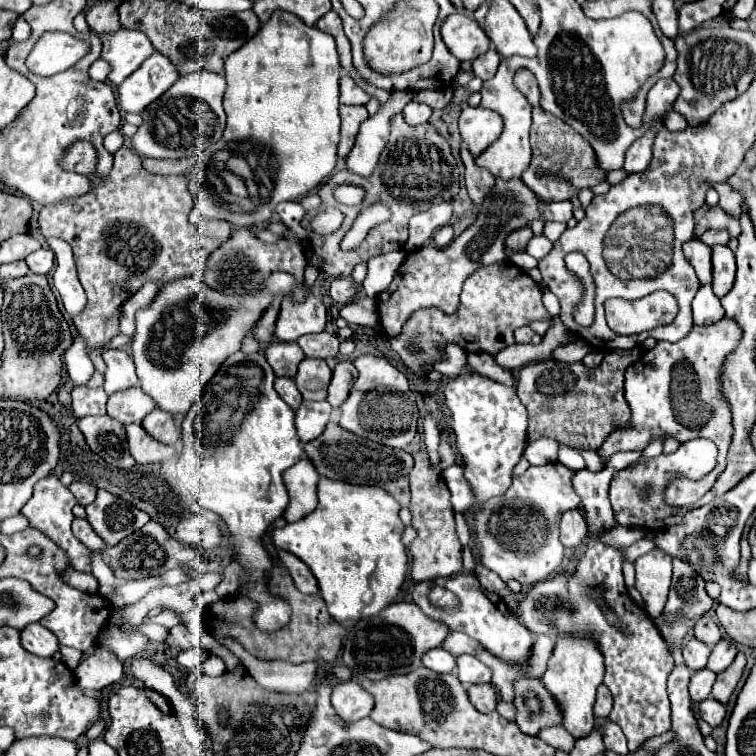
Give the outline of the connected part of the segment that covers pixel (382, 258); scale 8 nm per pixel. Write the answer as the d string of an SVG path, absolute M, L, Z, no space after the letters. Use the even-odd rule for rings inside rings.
M390 251L390 253L382 253L382 255L376 255L374 259L370 259L366 263L368 267L368 273L366 273L366 279L364 279L364 291L368 297L376 297L378 293L382 293L394 279L400 263L404 261L404 251Z

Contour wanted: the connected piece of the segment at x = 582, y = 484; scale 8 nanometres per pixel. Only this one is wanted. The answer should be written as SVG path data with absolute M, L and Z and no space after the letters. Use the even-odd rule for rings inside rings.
M618 451L610 457L604 471L590 473L588 469L582 469L574 475L572 483L576 493L582 499L584 515L588 521L588 533L590 533L586 551L578 559L578 565L572 573L558 571L554 577L532 585L526 597L518 601L520 619L522 623L526 623L526 627L530 627L532 633L544 633L550 637L588 635L590 639L596 641L598 649L604 655L604 665L606 665L604 685L610 689L614 697L614 707L608 719L612 719L612 723L620 725L620 729L624 731L630 753L638 751L642 741L646 741L648 737L660 736L670 731L671 710L666 677L674 667L674 659L666 647L666 641L662 639L650 615L646 615L646 611L632 601L622 575L624 561L634 563L640 555L652 551L654 543L648 539L642 539L626 549L616 549L600 541L600 533L616 527L612 507L608 501L608 483L616 471L632 465L634 461L640 459L640 455L642 451L628 451L628 453ZM600 587L604 589L604 595L602 595L604 605L626 625L626 631L620 631L614 625L610 625L606 619L606 613L600 609L596 599L588 595L588 589L600 589Z

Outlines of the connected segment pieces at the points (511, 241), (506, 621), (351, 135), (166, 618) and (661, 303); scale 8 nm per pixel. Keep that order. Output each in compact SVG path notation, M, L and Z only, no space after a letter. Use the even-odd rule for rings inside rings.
M522 227L522 229L516 229L508 235L506 239L506 247L512 249L512 251L524 251L526 249L526 243L530 241L530 237L534 237L532 229L530 227Z
M458 575L458 577L448 577L448 579L434 579L434 581L424 581L424 583L418 583L414 587L414 603L432 619L438 619L442 623L446 623L452 631L464 631L466 635L474 637L476 641L480 641L484 645L486 651L490 651L492 655L496 655L498 659L502 661L508 661L508 663L524 663L528 657L530 657L530 647L534 643L532 639L532 633L518 621L518 617L514 613L508 611L508 605L502 601L502 599L492 599L480 585L480 581L474 577L474 575ZM432 585L440 585L448 591L452 591L460 605L458 605L458 611L454 613L448 613L440 607L434 607L428 599L430 595L430 589Z
M340 105L340 115L342 115L342 137L340 137L340 145L338 145L338 157L344 159L350 153L350 149L354 147L358 127L364 119L368 119L368 111L364 105L362 107Z
M165 609L158 615L153 616L149 621L168 629L181 623L179 614L170 609Z
M655 291L638 301L608 299L604 303L606 321L618 335L634 335L672 323L679 310L677 301L667 291Z

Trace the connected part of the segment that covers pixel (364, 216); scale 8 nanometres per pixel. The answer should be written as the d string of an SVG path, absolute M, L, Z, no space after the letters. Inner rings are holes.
M376 203L376 205L372 205L372 207L366 207L366 209L360 213L360 217L354 221L352 229L346 233L346 237L344 237L344 241L342 241L342 249L348 251L348 249L354 249L356 245L360 245L362 239L368 235L368 231L370 231L374 225L378 225L378 223L382 223L382 221L386 221L386 219L390 219L390 211L388 211L386 205Z

